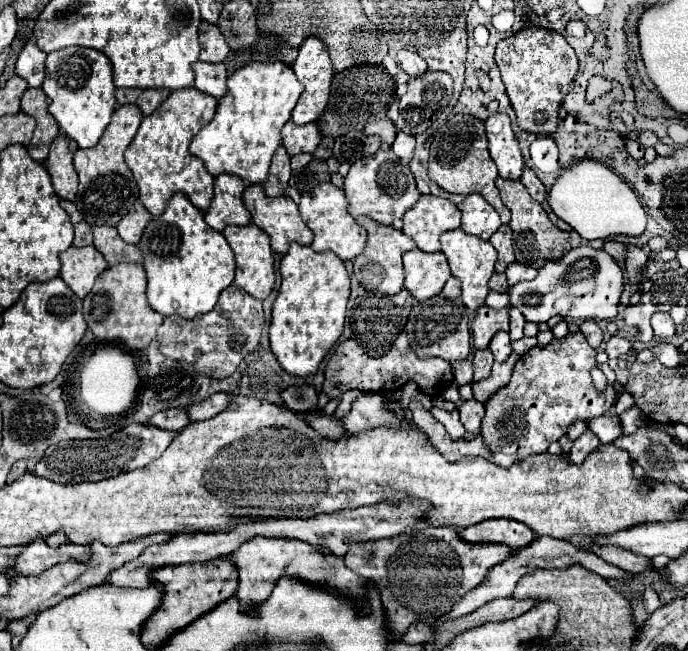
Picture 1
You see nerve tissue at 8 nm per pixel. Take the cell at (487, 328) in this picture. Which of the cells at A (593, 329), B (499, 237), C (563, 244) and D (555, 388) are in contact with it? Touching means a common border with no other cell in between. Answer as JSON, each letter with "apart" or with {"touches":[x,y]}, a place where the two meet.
{"A":"apart","B":"apart","C":"apart","D":"apart"}

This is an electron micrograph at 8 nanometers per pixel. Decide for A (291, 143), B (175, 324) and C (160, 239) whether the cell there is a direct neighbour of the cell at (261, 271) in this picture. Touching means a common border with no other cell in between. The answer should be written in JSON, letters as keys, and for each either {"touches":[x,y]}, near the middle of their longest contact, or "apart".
{"A":"apart","B":{"touches":[246,292]},"C":{"touches":[232,253]}}

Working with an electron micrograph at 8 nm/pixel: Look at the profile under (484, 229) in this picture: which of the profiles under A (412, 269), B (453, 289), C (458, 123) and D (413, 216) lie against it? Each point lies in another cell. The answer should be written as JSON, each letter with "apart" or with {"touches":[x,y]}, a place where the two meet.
{"A":"apart","B":"apart","C":{"touches":[488,203]},"D":{"touches":[461,217]}}

